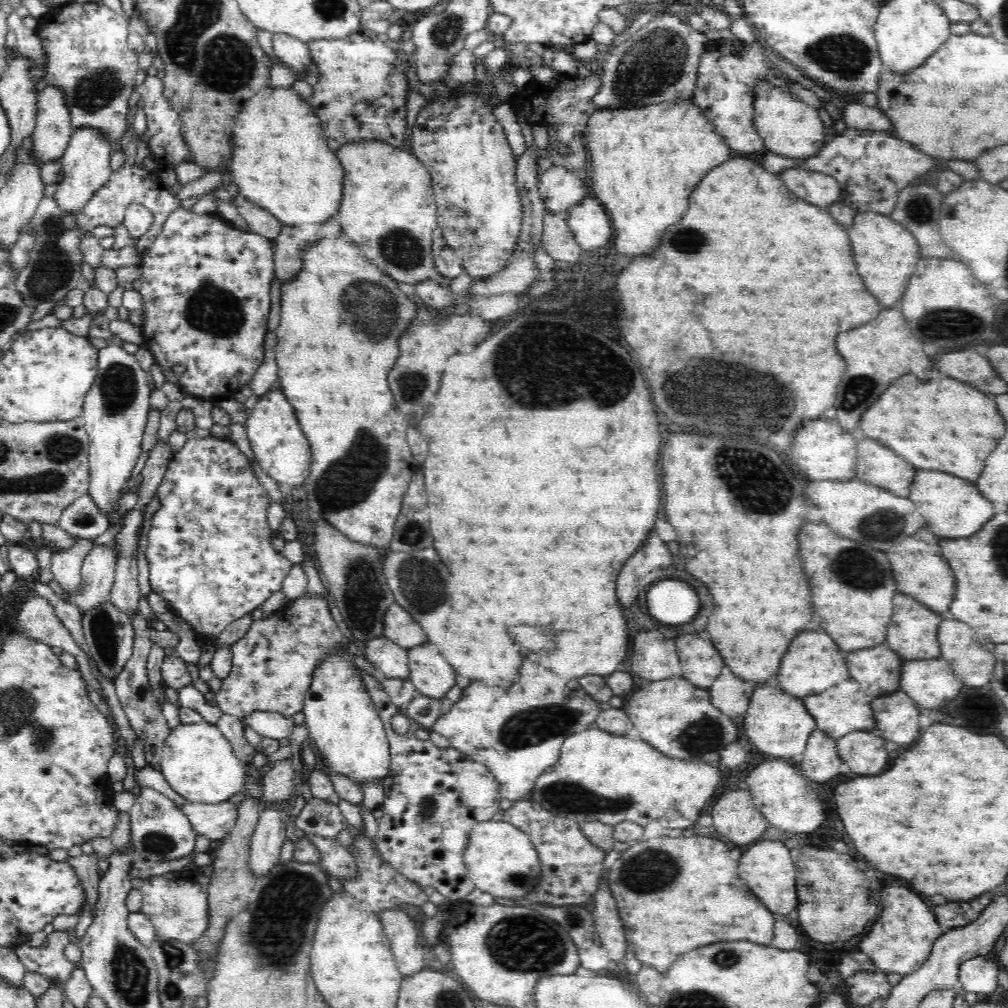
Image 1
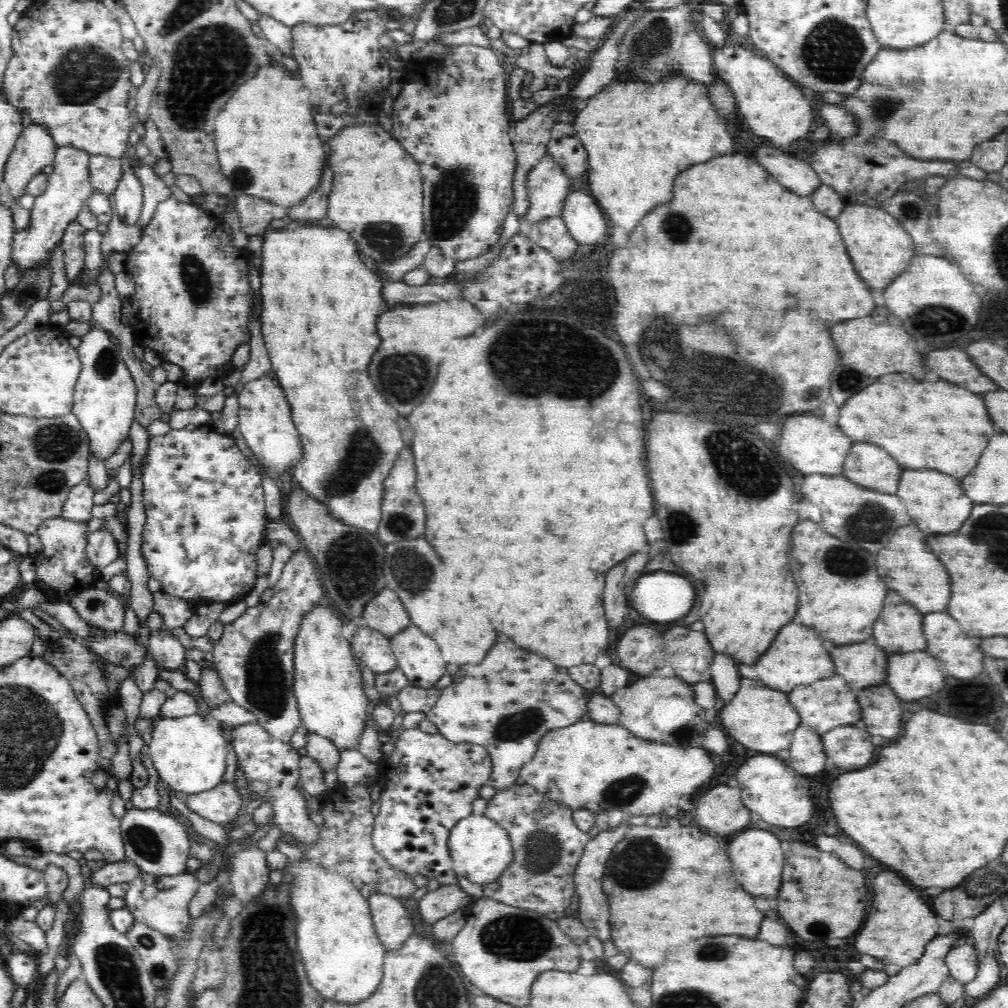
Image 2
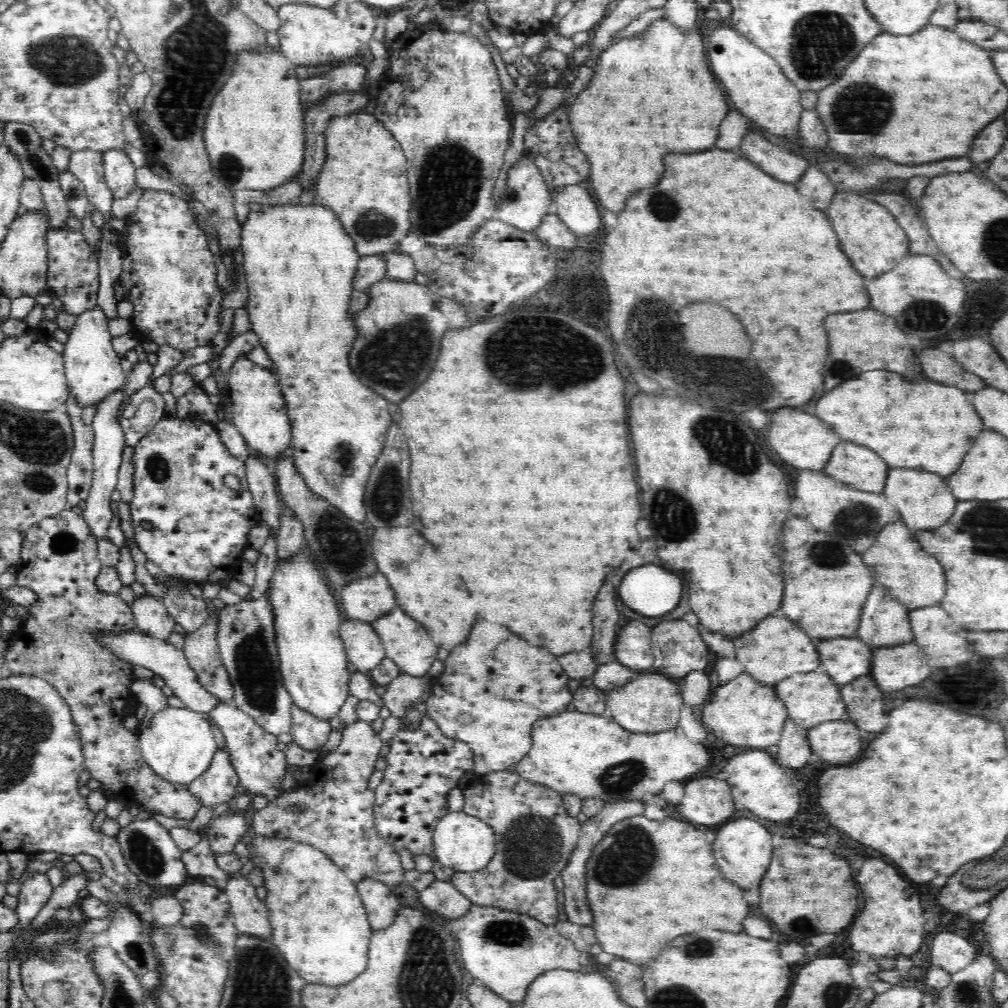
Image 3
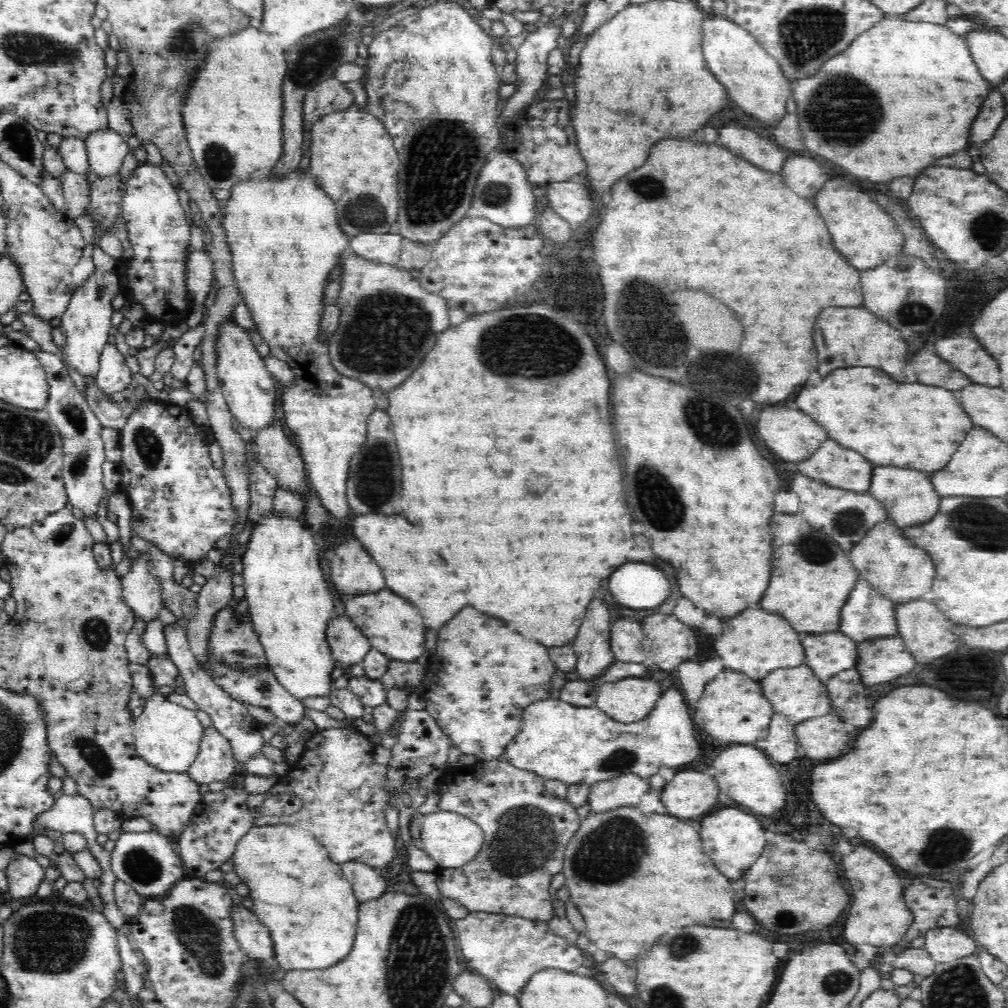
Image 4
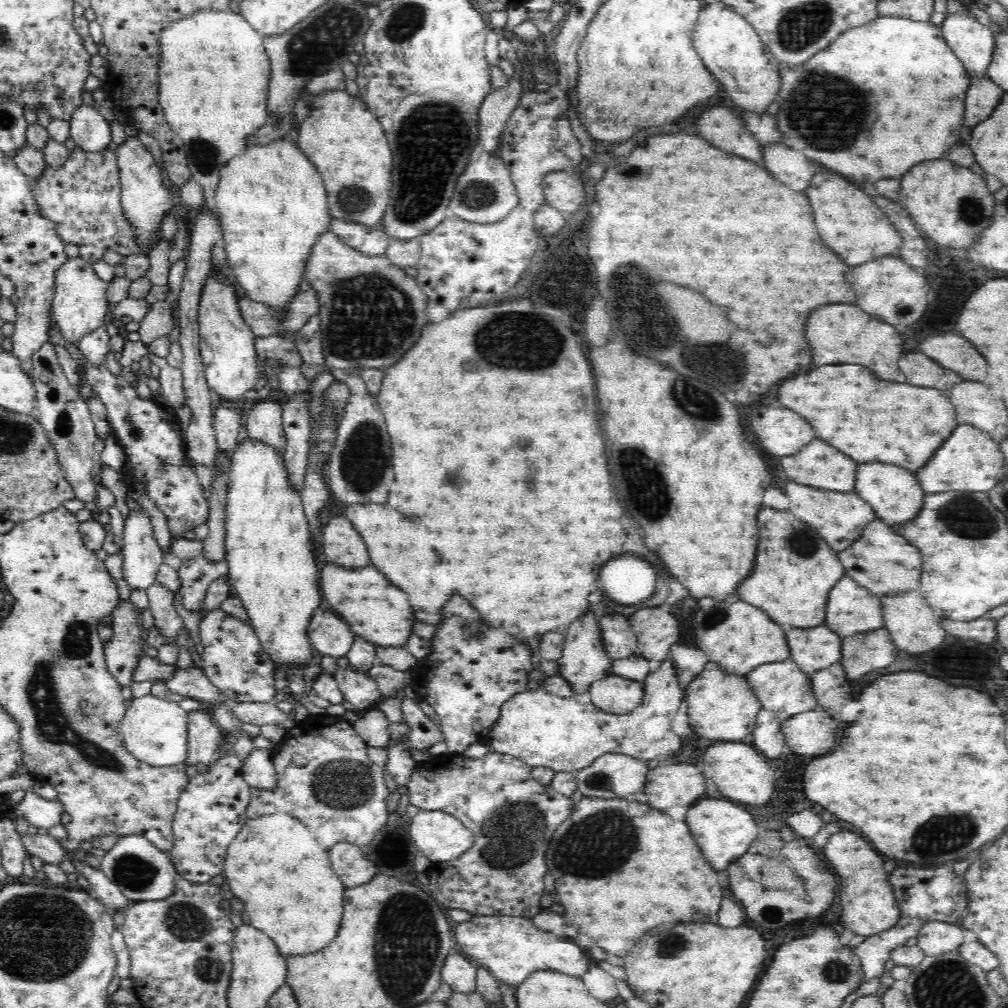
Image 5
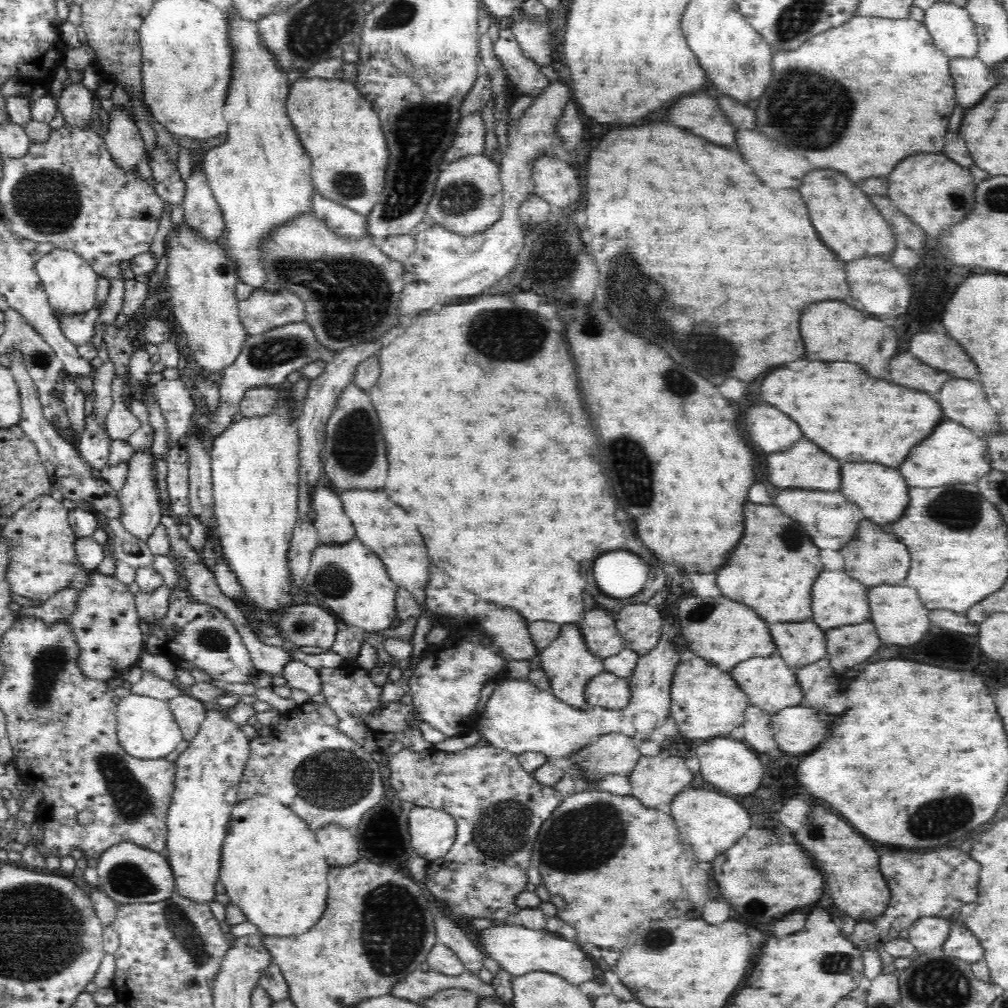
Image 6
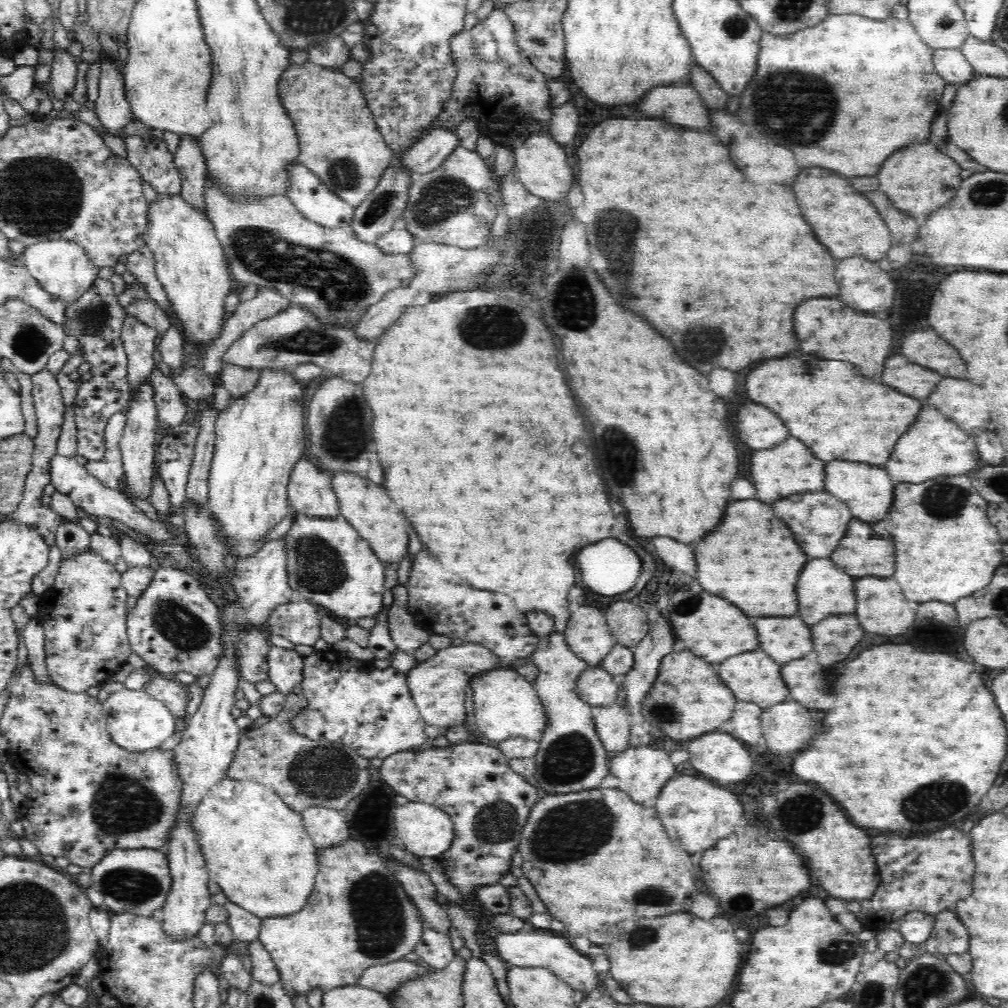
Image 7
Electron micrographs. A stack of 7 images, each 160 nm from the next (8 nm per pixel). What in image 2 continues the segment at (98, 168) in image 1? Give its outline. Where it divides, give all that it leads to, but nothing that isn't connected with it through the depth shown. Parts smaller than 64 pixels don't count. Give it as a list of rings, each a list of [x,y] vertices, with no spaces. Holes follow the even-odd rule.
[[[71,146],[57,147],[55,157],[47,170],[47,185],[41,195],[34,198],[30,209],[30,222],[24,228],[15,228],[10,238],[11,266],[22,276],[27,271],[44,271],[52,258],[52,250],[58,246],[64,234],[64,227],[75,218],[78,209],[93,192],[90,186],[87,166],[90,154]]]

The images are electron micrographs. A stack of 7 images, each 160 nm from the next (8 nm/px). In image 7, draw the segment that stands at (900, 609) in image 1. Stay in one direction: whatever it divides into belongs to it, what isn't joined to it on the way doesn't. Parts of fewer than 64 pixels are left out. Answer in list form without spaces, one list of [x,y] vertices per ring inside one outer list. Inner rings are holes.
[[[829,557],[808,560],[802,570],[798,572],[796,580],[796,602],[798,602],[797,616],[807,625],[814,624],[830,615],[852,614],[855,612],[855,596],[853,580],[848,573],[835,565]]]

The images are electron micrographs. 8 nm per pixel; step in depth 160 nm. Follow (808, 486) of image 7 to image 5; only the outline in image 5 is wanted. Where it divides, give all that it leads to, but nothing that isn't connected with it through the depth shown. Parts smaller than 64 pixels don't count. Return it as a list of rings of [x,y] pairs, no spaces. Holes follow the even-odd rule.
[[[818,438],[814,442],[810,442],[808,446],[804,446],[800,452],[795,452],[786,458],[780,458],[778,464],[784,470],[788,480],[802,486],[811,486],[815,489],[831,490],[837,493],[850,492],[854,488],[854,468],[856,468],[854,462]]]

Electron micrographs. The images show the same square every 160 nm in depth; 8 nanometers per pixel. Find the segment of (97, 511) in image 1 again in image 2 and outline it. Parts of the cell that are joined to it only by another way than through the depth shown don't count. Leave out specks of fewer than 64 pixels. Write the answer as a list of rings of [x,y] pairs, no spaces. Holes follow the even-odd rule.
[[[88,474],[80,479],[69,492],[63,506],[63,517],[75,522],[87,522],[92,517],[94,506],[94,488],[90,484]]]

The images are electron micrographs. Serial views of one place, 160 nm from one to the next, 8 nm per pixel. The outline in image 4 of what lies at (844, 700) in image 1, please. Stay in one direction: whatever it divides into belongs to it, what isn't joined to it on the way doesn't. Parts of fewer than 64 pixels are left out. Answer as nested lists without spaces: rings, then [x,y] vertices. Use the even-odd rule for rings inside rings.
[[[804,664],[771,670],[758,681],[763,697],[771,704],[774,712],[782,714],[792,725],[832,712],[824,683]]]

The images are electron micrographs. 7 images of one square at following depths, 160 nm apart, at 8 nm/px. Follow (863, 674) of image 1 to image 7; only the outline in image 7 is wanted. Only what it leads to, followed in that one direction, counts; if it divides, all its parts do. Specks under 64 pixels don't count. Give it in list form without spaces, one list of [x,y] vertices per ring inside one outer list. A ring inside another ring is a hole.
[[[797,615],[749,617],[755,628],[759,648],[779,665],[802,658],[812,651],[809,625]]]

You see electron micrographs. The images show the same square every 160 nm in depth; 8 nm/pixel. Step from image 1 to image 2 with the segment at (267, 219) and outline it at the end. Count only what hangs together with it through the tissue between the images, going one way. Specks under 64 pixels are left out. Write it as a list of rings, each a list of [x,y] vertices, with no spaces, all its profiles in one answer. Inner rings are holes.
[[[239,194],[235,197],[235,205],[240,228],[248,237],[262,235],[272,220],[283,218],[287,213],[284,205],[256,195]]]

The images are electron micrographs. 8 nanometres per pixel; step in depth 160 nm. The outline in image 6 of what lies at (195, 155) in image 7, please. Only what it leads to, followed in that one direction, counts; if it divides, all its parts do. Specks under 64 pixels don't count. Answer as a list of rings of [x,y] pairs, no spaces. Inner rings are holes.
[[[198,163],[190,168],[190,176],[184,180],[184,220],[188,225],[213,242],[222,242],[225,222],[222,211],[211,191],[204,167]]]

